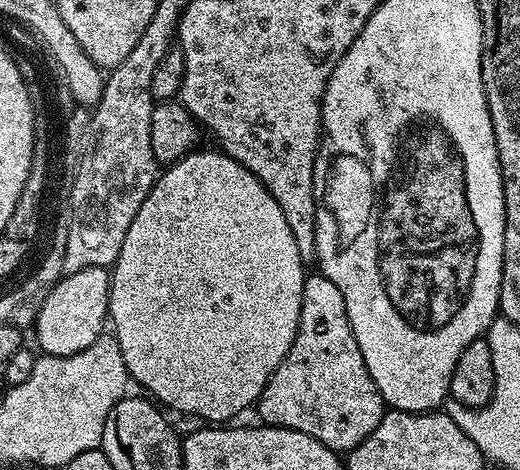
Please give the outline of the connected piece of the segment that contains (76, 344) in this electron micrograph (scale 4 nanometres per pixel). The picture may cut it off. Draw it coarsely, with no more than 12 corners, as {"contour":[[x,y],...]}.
{"contour":[[110,271],[50,285],[41,354],[75,356],[106,333]]}

